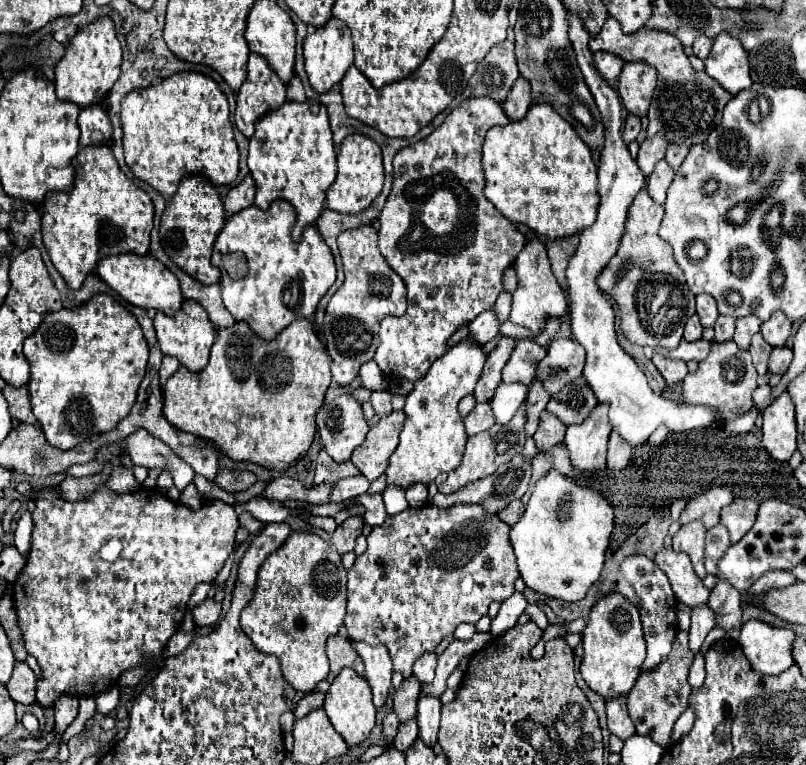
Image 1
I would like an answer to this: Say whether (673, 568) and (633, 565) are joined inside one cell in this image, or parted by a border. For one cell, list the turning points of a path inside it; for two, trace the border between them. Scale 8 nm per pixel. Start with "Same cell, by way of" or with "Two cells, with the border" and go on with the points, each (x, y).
Two cells, with the border (654, 561), (656, 566), (666, 574), (678, 602)

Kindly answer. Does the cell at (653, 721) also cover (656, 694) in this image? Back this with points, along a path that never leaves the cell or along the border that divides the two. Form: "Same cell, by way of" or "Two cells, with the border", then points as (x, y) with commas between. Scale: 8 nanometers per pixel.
Same cell, by way of (659, 708)

